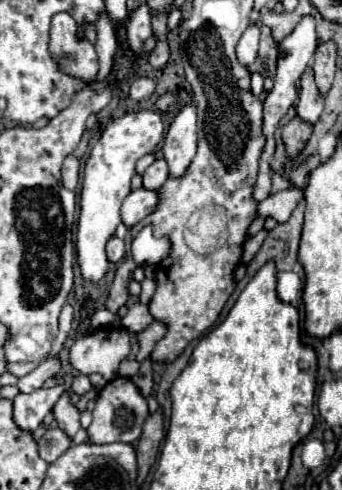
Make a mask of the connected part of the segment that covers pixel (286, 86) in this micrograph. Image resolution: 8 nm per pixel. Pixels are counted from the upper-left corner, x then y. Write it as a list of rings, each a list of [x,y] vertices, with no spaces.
[[[301,18],[301,22],[295,26],[295,30],[279,44],[279,60],[277,60],[277,74],[275,74],[275,86],[273,90],[267,94],[267,100],[263,102],[263,134],[265,134],[265,146],[259,158],[259,174],[257,174],[257,182],[253,188],[253,200],[261,202],[269,196],[271,192],[271,176],[269,176],[269,160],[275,152],[275,128],[279,124],[279,120],[287,114],[287,110],[293,106],[293,100],[297,98],[297,88],[295,82],[301,78],[305,66],[309,64],[309,60],[313,58],[317,50],[317,34],[315,34],[315,20],[313,18]]]

